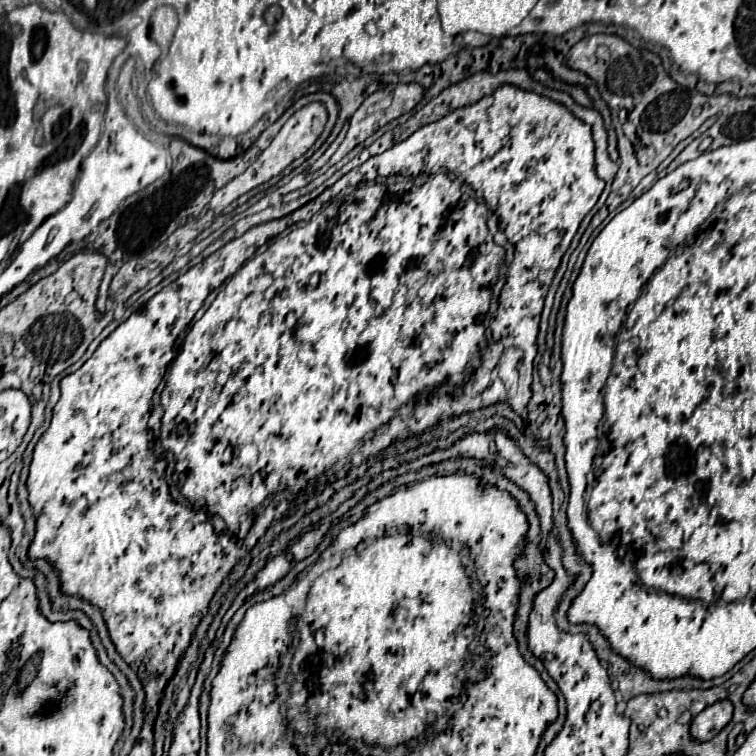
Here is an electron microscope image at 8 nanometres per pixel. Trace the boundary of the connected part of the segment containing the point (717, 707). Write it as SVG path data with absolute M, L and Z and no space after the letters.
M716 701L708 709L704 709L696 719L692 719L692 737L698 741L708 741L716 737L730 721L732 721L732 703Z

